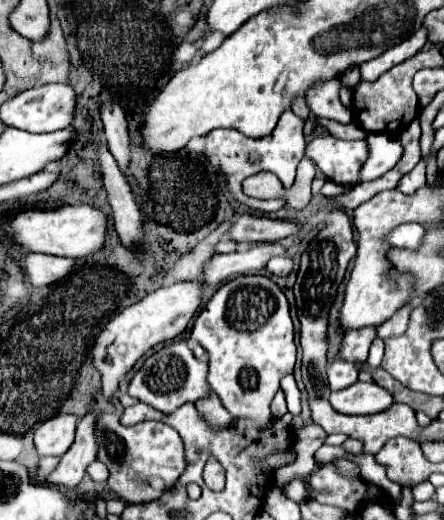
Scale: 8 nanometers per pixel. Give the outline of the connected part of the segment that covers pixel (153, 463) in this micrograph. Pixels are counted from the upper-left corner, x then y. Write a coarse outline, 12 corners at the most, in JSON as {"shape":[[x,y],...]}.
{"shape":[[100,412],[98,460],[124,502],[150,502],[186,468],[164,422]]}

